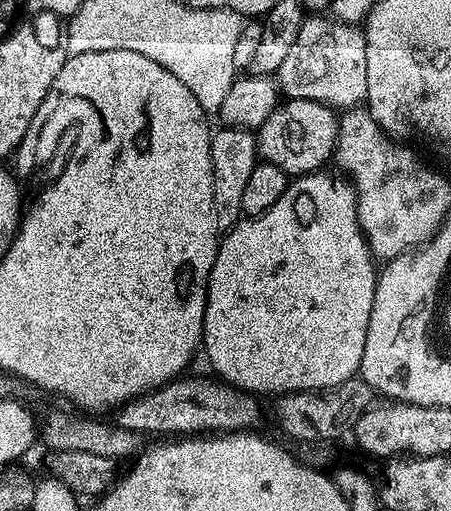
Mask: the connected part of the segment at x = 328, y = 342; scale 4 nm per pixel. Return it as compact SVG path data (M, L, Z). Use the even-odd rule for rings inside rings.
M327 169L312 171L309 175L292 178L287 184L281 201L263 215L240 218L220 238L219 252L213 261L211 276L207 282L207 304L203 318L202 354L207 354L211 367L223 383L256 396L278 397L289 391L325 391L345 381L356 378L361 365L361 353L365 353L365 333L369 333L369 313L373 313L373 297L377 282L377 260L372 255L357 218L355 188L350 179L342 174L330 175Z

